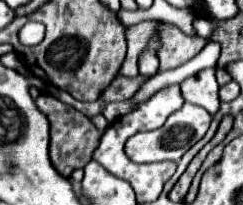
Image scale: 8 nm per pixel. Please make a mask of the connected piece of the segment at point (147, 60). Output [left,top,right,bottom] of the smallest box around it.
[139,40,159,78]

